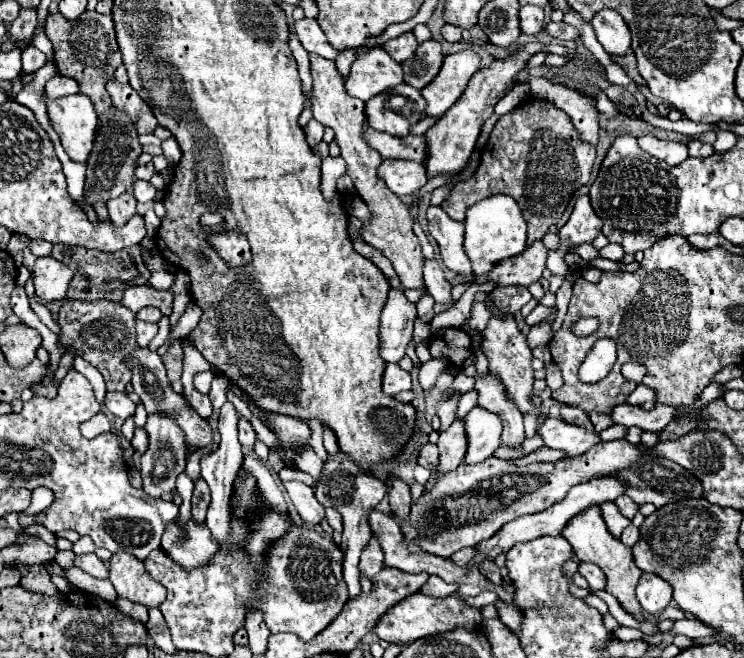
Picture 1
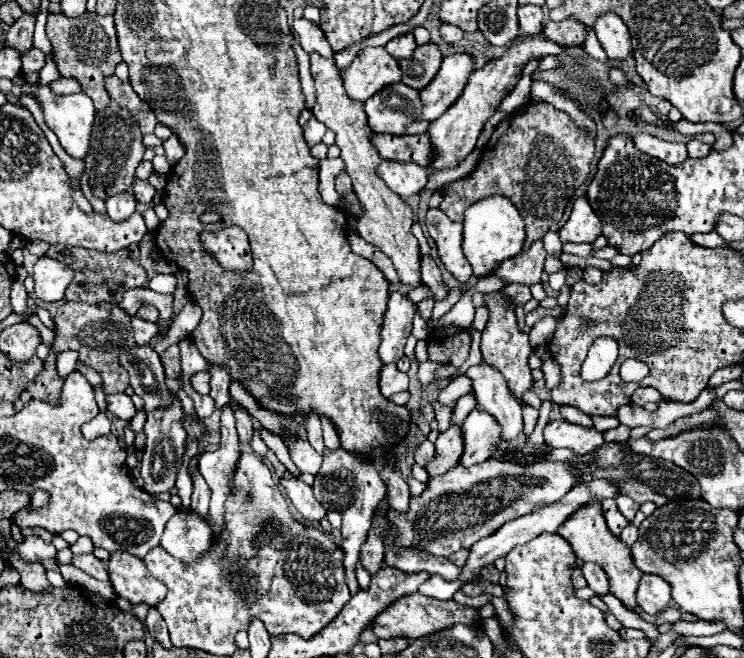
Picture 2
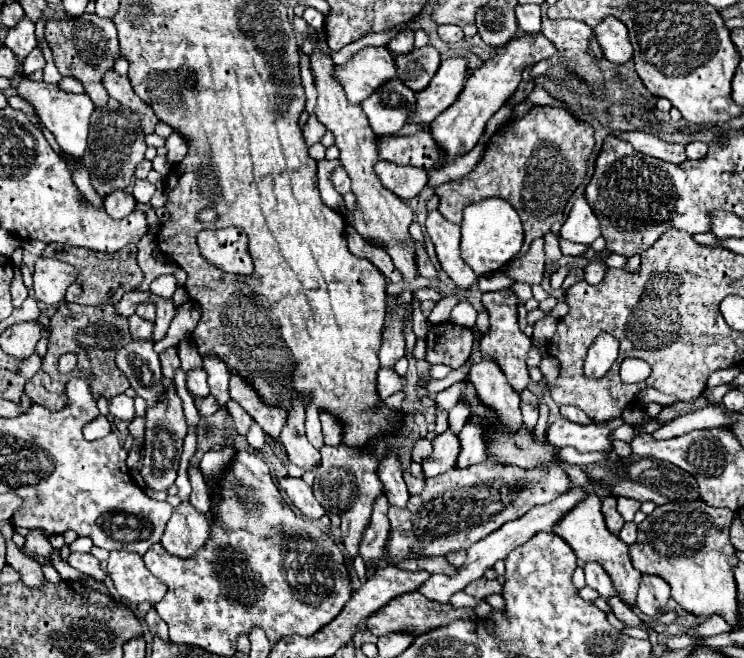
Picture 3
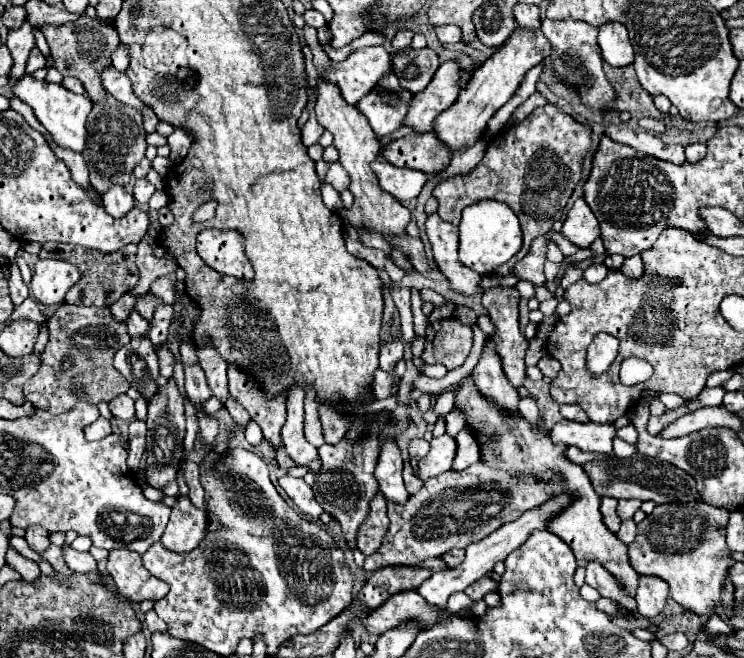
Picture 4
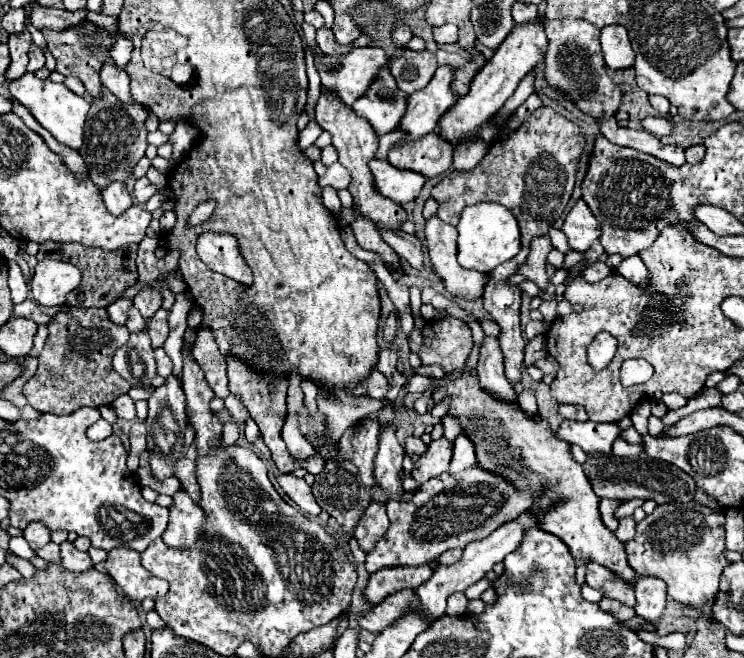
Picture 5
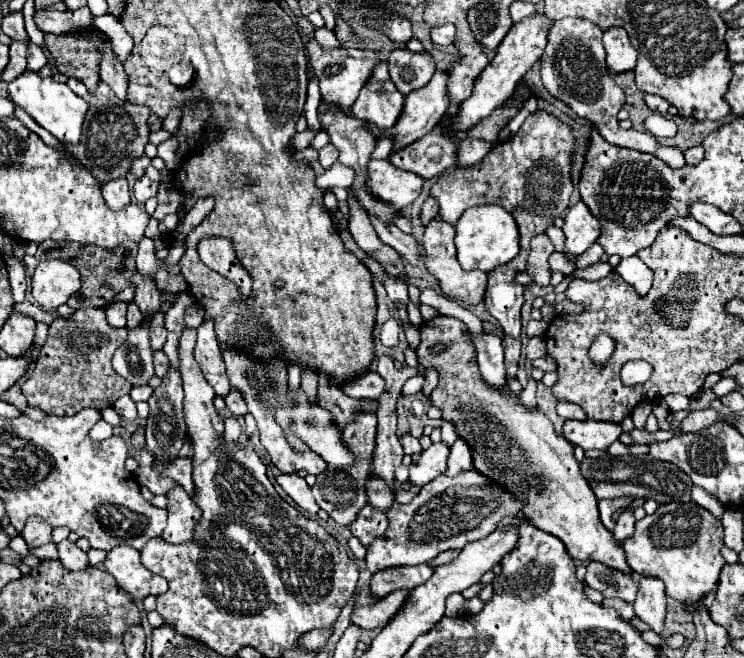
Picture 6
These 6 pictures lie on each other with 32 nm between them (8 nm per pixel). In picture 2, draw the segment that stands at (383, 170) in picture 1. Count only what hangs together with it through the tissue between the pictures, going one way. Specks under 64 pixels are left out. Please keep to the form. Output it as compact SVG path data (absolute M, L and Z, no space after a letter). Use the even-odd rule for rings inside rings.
M382 160L376 168L384 184L396 192L400 198L410 198L418 194L428 182L428 170L418 164L402 164L392 160Z

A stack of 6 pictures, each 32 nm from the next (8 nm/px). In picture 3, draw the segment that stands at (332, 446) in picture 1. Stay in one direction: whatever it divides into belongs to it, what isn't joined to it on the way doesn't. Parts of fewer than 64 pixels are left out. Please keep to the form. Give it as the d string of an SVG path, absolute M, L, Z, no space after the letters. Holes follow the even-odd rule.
M320 410L320 422L322 422L322 434L324 434L324 442L328 446L334 446L338 442L342 442L342 422L332 416L326 410Z

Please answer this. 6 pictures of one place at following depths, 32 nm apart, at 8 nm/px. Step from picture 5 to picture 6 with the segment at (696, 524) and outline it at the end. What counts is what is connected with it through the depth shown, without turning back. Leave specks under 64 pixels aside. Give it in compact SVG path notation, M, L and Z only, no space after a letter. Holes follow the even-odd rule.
M670 502L662 504L652 516L644 516L636 522L636 530L630 540L622 542L626 562L632 572L640 576L658 578L666 586L666 594L680 602L700 602L708 596L716 584L726 560L720 556L722 526L708 510L694 502Z

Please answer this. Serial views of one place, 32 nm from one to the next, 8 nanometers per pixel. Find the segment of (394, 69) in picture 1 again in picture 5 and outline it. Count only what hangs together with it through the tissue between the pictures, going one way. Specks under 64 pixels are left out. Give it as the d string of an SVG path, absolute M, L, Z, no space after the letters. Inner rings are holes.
M310 48L310 52L314 56L314 64L316 64L316 70L320 74L322 88L326 92L332 92L346 106L352 106L360 98L360 94L364 94L368 90L368 86L372 84L372 80L380 72L380 68L388 62L388 56L386 56L386 52L382 48L352 48L342 58L340 56L330 56L330 54L318 52L314 48Z

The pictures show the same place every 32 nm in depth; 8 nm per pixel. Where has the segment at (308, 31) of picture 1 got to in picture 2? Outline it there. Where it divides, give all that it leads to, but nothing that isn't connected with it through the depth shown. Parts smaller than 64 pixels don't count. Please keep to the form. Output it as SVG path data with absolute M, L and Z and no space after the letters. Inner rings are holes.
M305 18L296 19L292 28L299 36L300 45L308 53L318 53L326 58L333 58L332 50L321 29L315 28Z

